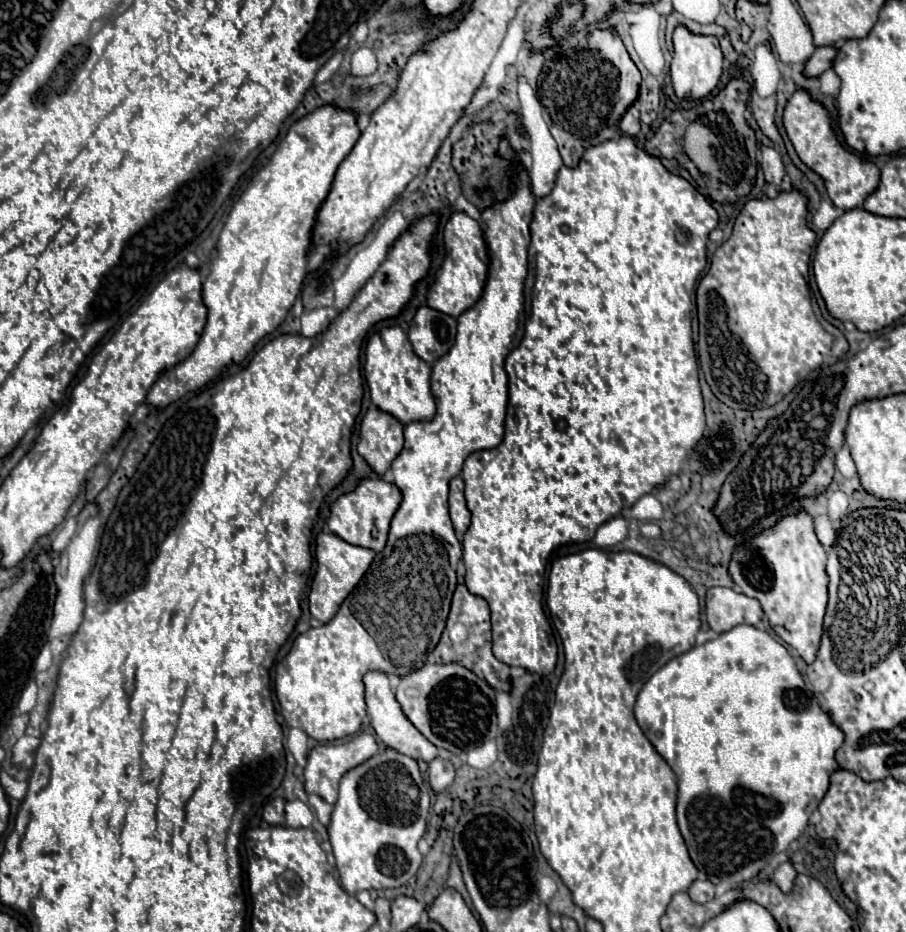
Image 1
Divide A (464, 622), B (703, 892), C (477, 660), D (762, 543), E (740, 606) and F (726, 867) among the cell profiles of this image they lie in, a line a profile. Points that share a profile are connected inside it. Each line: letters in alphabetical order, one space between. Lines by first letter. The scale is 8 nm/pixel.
A C
B
D
E
F

